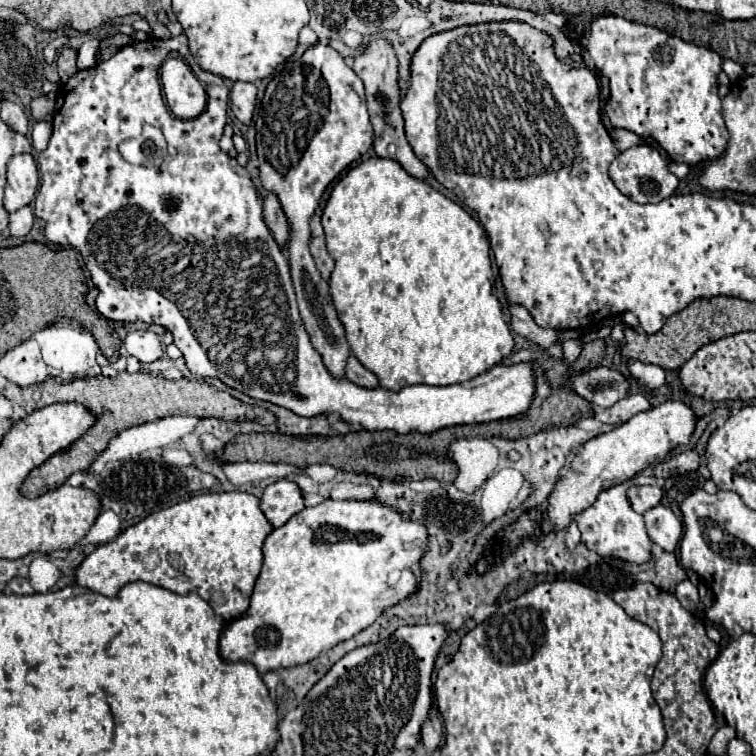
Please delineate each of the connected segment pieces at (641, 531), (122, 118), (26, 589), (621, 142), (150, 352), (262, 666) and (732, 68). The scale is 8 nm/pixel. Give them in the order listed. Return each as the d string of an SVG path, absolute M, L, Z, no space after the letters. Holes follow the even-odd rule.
M635 477L633 481L629 483L621 483L621 485L615 485L613 489L601 493L597 497L597 501L587 507L585 511L581 511L575 521L577 521L577 527L581 531L581 541L585 543L585 547L601 557L615 557L615 559L621 559L621 561L629 561L629 563L635 563L635 565L641 565L645 561L651 559L651 545L653 541L649 539L647 531L645 531L645 523L643 523L643 515L635 513L631 509L631 503L627 499L627 489L631 485L657 485L657 477Z
M173 37L167 39L167 41L149 39L149 41L141 41L141 43L131 43L131 45L123 47L119 53L115 53L111 59L99 63L95 69L89 69L89 71L85 69L85 71L79 71L77 75L73 75L61 87L61 95L57 95L57 105L55 105L55 115L53 115L53 135L51 135L49 147L37 159L39 161L39 171L41 171L41 189L39 189L39 195L35 199L35 215L45 221L45 235L51 243L63 245L63 247L73 247L83 255L83 261L87 263L91 279L99 289L99 295L97 295L97 301L95 301L97 311L109 321L143 321L143 323L155 323L155 325L165 327L167 331L173 333L175 345L183 351L183 357L187 361L189 371L195 373L197 377L217 377L227 387L243 391L249 397L271 401L275 405L287 407L287 409L291 409L293 413L297 413L301 417L329 415L329 413L337 411L343 417L343 421L347 421L351 425L361 425L367 431L391 429L391 431L397 431L397 433L409 433L409 431L433 433L433 431L449 427L449 425L489 423L489 421L497 421L497 419L503 419L503 417L515 417L515 415L525 413L529 409L531 397L535 393L533 363L497 365L497 367L491 367L489 371L485 371L485 373L481 373L481 375L477 375L469 381L447 385L447 387L407 385L401 391L389 391L389 389L381 389L381 387L363 389L363 387L357 387L355 383L351 383L349 379L335 379L335 377L329 375L327 367L323 365L321 355L311 347L309 335L307 335L307 331L303 327L303 321L299 317L299 309L297 309L297 301L295 301L295 293L293 293L293 283L291 283L291 275L289 275L289 261L281 253L279 245L275 243L273 235L269 233L269 229L263 221L263 205L257 199L255 185L253 185L247 169L241 167L227 153L223 153L221 147L219 147L219 139L221 139L223 127L227 123L227 105L229 105L229 89L225 87L223 79L217 77L217 75L205 73L195 63L195 73L197 73L199 81L205 85L205 91L207 91L207 107L199 117L195 117L195 121L179 121L163 103L161 83L159 83L159 67L163 65L163 61L167 59L167 55L171 51L179 51L179 49L181 47L177 45L177 41ZM143 123L149 123L149 125L161 129L165 139L167 139L167 145L169 145L169 155L157 169L155 167L143 167L143 165L131 165L131 163L123 161L123 157L117 151L121 141L141 135Z
M13 577L9 581L9 591L17 593L17 595L33 595L33 587L29 585L29 581L25 577Z
M617 129L615 131L615 145L617 145L619 151L625 151L625 149L629 149L633 145L639 145L639 143L641 143L641 137L635 135L635 133L631 133L627 129Z
M131 331L125 337L123 345L129 351L129 355L137 357L141 363L151 363L163 357L161 341L153 331Z
M325 499L317 507L305 507L281 529L273 529L267 535L263 543L263 569L257 577L249 609L227 623L219 637L223 661L253 663L261 675L313 661L323 651L367 629L387 607L413 595L421 579L419 559L425 555L425 549L425 527L377 501Z
M725 59L723 61L723 71L727 73L727 77L731 81L737 81L741 75L743 75L743 67L737 63L737 61L731 61L731 59Z

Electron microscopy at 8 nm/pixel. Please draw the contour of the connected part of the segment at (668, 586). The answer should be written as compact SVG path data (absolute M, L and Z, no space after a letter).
M663 553L661 559L655 561L655 579L653 583L665 591L675 591L675 587L687 579L687 573L685 569L679 565L675 553Z

